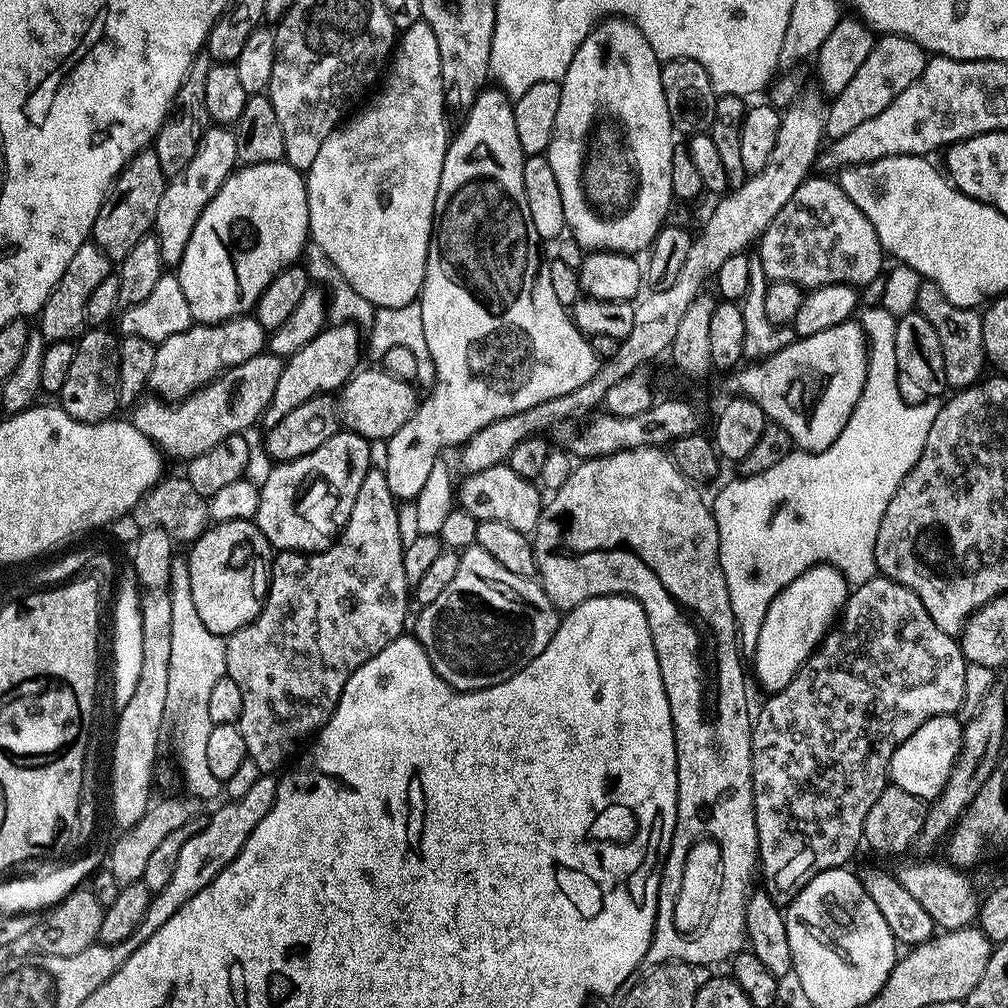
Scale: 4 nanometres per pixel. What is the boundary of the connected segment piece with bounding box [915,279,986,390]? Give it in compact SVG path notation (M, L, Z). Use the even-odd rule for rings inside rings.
M921 279L918 286L915 311L920 312L922 318L926 318L926 322L930 322L930 326L934 326L935 332L938 333L938 342L942 342L942 358L946 362L946 382L948 383L948 388L959 390L961 388L973 387L985 375L983 372L984 364L986 365L986 357L984 355L984 343L982 342L981 313L975 308L954 306L954 302L950 302L950 298L946 298L946 294L942 294L942 290L938 290L938 286L934 282L925 279Z

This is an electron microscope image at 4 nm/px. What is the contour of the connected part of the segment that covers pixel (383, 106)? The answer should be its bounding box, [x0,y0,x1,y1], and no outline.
[306,22,450,308]

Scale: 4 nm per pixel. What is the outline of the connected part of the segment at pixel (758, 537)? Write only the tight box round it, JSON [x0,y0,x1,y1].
[711,354,940,653]

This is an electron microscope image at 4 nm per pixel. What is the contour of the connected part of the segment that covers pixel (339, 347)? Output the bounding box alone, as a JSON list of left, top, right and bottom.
[263,324,362,428]

